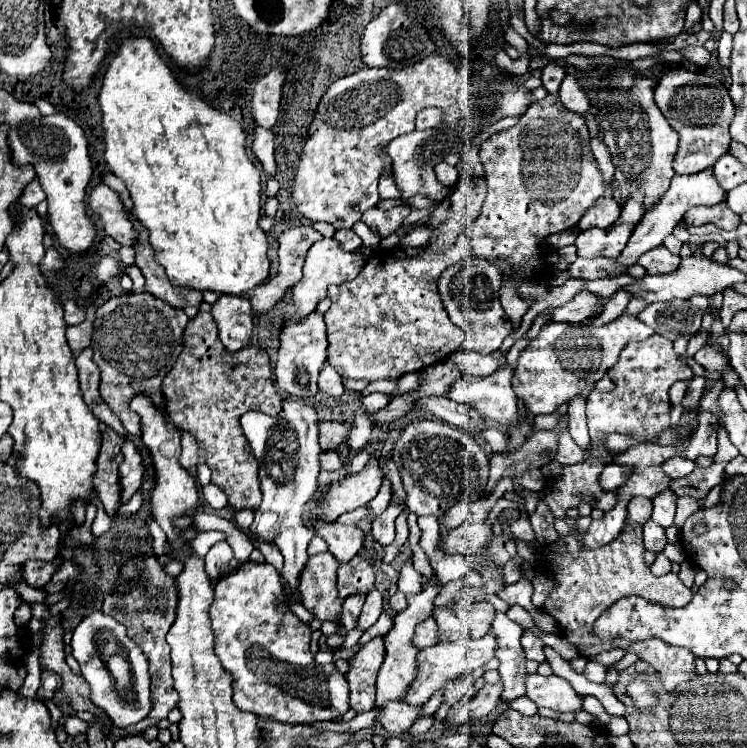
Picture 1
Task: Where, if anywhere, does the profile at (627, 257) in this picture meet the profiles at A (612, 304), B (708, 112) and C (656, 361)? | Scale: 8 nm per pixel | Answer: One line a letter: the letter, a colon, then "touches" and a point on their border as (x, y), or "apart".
A: apart
B: touches (693, 173)
C: apart

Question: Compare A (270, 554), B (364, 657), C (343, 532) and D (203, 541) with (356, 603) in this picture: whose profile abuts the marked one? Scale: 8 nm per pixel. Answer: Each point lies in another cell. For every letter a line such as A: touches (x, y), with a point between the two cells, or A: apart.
A: apart
B: apart
C: apart
D: apart

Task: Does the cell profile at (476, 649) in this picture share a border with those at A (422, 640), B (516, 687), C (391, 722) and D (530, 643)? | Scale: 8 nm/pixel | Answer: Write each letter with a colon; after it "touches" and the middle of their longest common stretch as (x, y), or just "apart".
A: touches (430, 645)
B: touches (495, 643)
C: touches (412, 704)
D: apart

